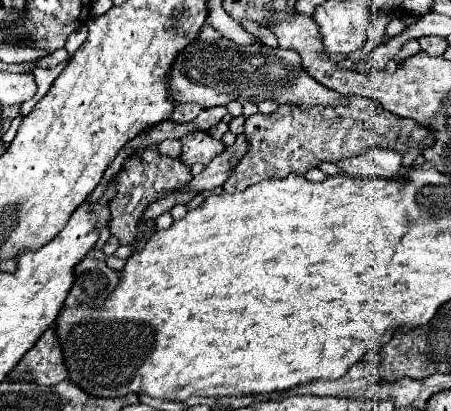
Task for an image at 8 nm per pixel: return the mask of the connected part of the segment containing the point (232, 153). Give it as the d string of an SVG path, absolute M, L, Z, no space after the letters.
M237 135L237 141L231 147L225 147L225 151L217 155L217 159L213 159L199 175L195 175L189 181L189 187L181 187L179 193L189 193L189 191L201 193L223 185L227 181L227 171L237 163L237 159L245 155L245 151L247 151L245 135Z

